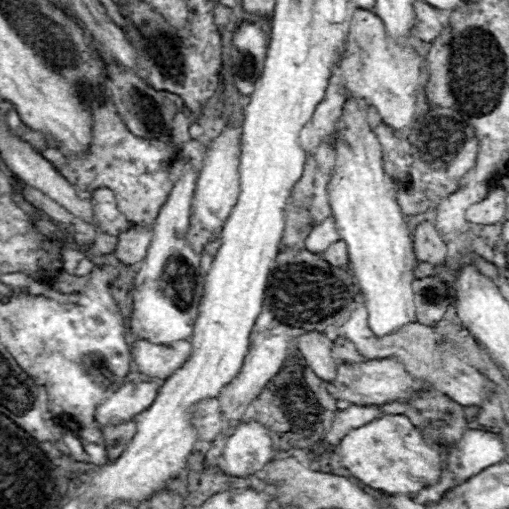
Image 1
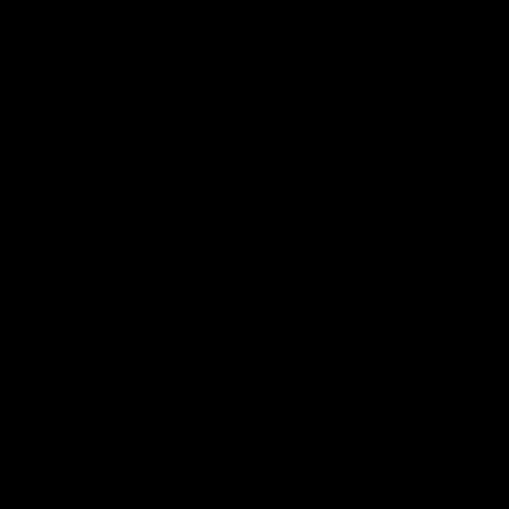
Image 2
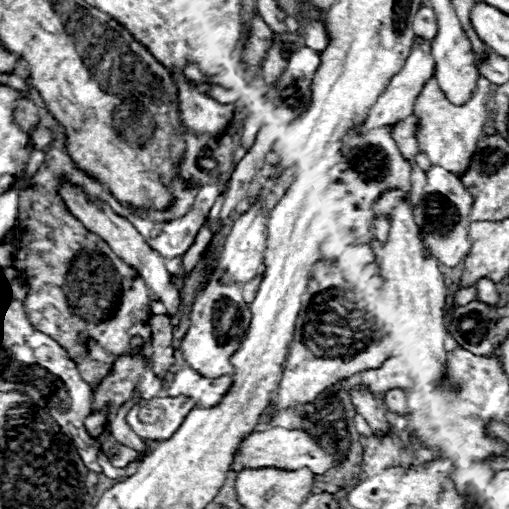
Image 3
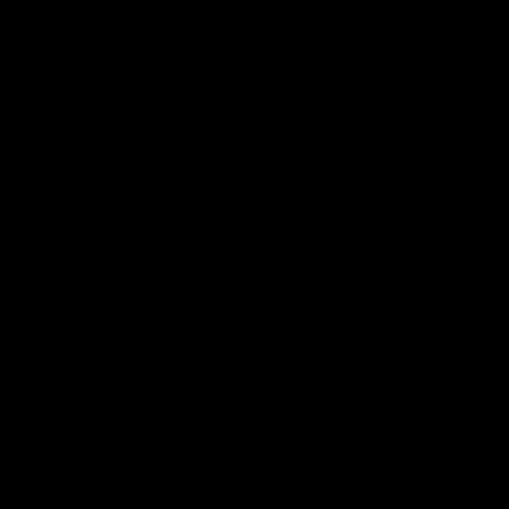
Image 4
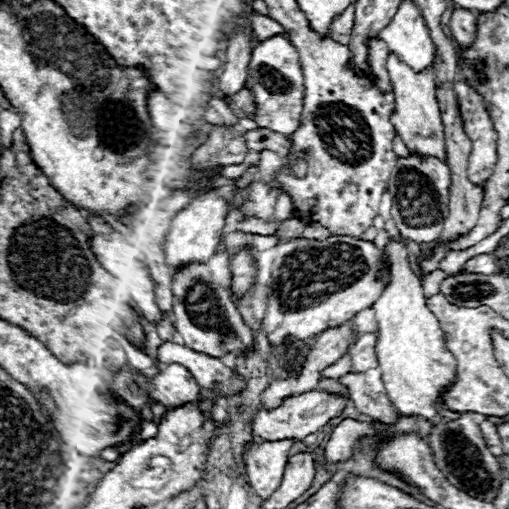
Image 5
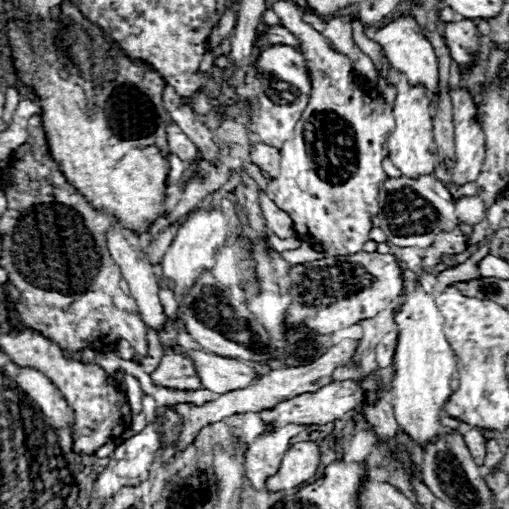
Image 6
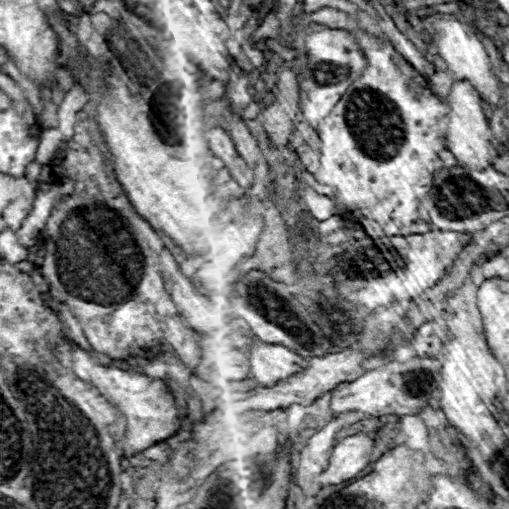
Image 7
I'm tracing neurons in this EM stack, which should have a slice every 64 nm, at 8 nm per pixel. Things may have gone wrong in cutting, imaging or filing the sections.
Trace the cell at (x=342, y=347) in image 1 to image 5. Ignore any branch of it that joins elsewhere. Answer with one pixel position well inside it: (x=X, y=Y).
(x=364, y=354)

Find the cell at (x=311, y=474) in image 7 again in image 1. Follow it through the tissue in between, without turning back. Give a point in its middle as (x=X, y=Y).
(x=249, y=449)

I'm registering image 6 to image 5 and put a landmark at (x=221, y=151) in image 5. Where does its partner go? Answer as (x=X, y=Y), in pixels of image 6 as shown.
(x=222, y=154)

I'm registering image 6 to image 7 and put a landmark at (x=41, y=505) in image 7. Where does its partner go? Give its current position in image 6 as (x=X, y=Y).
(x=2, y=508)

